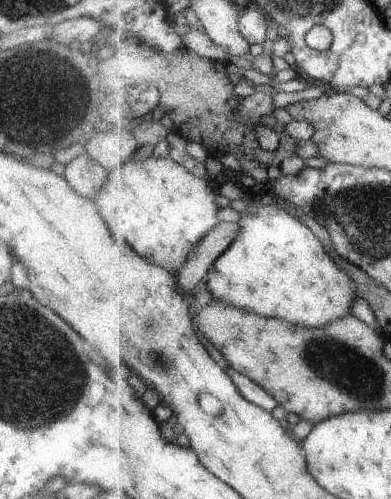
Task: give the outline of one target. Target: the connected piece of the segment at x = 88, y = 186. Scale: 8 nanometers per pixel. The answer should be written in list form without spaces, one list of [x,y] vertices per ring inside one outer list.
[[[81,153],[65,165],[63,179],[67,181],[69,189],[73,189],[77,195],[93,199],[105,181],[105,169],[93,161],[89,165],[89,157]]]

